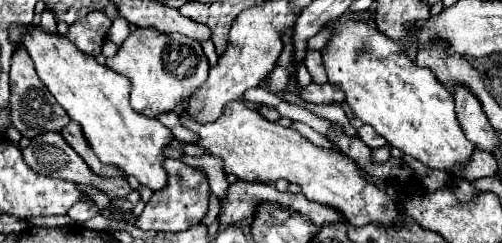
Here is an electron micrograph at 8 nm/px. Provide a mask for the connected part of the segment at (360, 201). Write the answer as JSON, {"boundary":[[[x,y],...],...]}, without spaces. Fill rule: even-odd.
{"boundary":[[[243,101],[225,105],[225,111],[217,123],[197,123],[185,111],[179,115],[181,123],[201,137],[197,145],[207,149],[209,155],[221,157],[225,163],[225,173],[233,173],[241,181],[275,183],[277,179],[287,179],[289,183],[301,185],[307,199],[339,209],[345,219],[357,227],[367,223],[397,223],[397,205],[383,189],[367,183],[361,177],[359,165],[353,159],[341,155],[339,151],[313,145],[291,127],[263,119],[257,109]]]}

